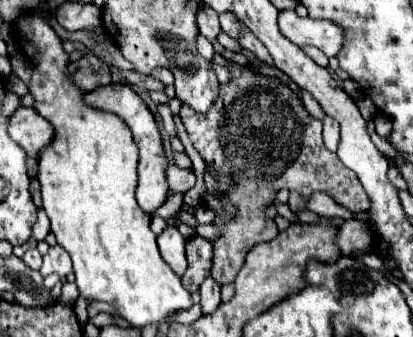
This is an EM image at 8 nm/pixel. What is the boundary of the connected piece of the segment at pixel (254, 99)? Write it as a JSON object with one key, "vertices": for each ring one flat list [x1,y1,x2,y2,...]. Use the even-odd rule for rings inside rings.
{"vertices":[[237,63,231,67,231,75,231,81,221,85,219,99,205,115,193,113,189,107,181,107,179,113,193,147,211,163,209,171,221,169,235,181,235,187,227,191,227,197,231,205,237,207,239,215,229,215,217,199,205,195,205,205,221,213,221,217,213,221,223,235,213,241,215,257,211,269,211,277,219,285,235,281,251,247,277,237,277,225,273,219,265,217,263,209,273,203,275,193,281,187,291,191,289,207,293,213,305,209,307,199,315,191,331,195,339,205,353,213,369,209,369,195,357,175,347,169,335,153,325,149,321,121,305,111,293,89]]}

